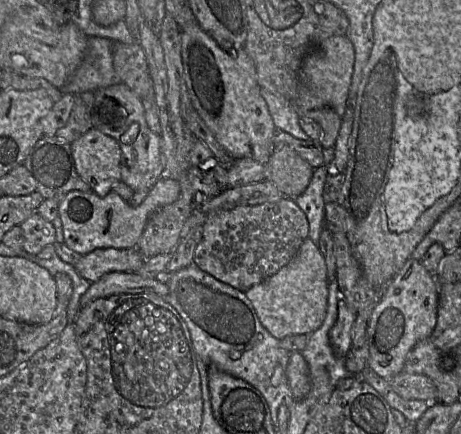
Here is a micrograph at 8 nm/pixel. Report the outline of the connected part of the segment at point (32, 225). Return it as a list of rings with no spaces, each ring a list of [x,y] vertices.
[[[37,212],[23,221],[20,226],[24,236],[23,249],[32,255],[37,255],[44,247],[56,242],[53,224]]]

